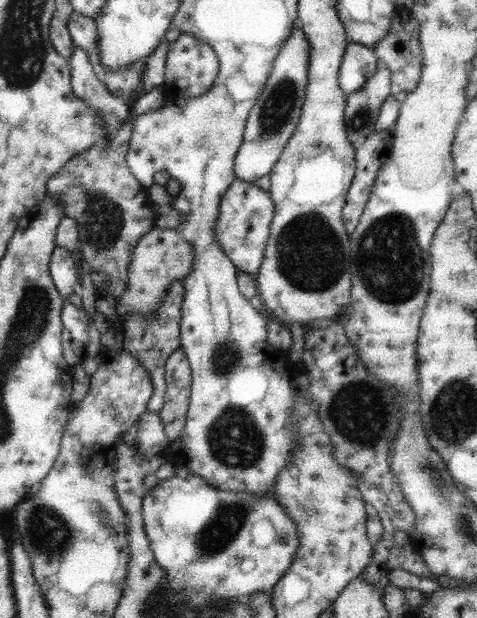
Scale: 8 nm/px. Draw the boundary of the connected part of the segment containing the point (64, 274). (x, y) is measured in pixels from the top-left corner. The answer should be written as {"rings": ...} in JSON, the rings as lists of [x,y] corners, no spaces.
{"rings":[[[57,247],[48,265],[57,292],[63,298],[78,292],[78,269],[73,254],[67,253],[64,247]]]}

